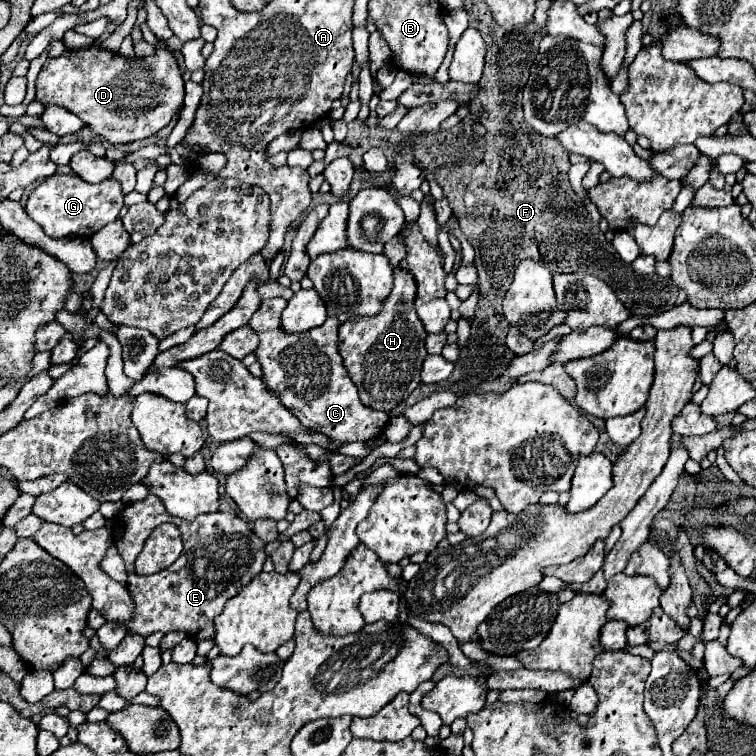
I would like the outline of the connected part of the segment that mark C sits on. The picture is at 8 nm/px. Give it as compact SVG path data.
M284 298L262 300L260 308L248 322L248 326L260 336L256 356L262 364L262 380L266 386L280 396L286 408L296 412L304 426L326 434L332 440L330 450L342 442L364 442L380 436L388 424L388 414L372 410L360 402L358 390L354 388L338 352L338 320L332 320L330 316L318 328L300 334L286 334L284 328L280 328L280 316L284 308Z

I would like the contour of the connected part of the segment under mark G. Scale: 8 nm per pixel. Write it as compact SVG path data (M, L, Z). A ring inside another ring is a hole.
M54 174L36 186L26 202L26 212L50 238L86 236L90 238L102 226L114 222L124 206L124 192L118 180L108 178L100 184L88 184L76 174Z

